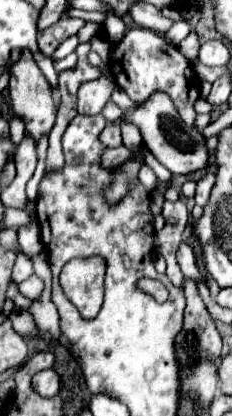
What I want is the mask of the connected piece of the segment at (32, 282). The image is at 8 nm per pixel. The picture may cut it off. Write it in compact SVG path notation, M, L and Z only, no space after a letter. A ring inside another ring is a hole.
M32 275L32 277L28 277L26 281L22 281L18 287L20 287L20 291L22 291L28 299L36 299L36 297L40 295L40 291L44 289L44 281L42 281L40 277Z

